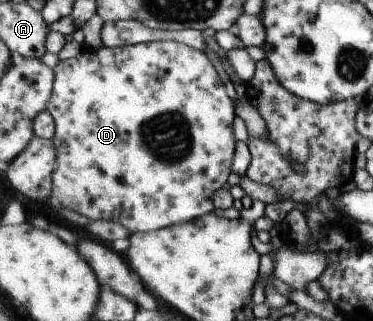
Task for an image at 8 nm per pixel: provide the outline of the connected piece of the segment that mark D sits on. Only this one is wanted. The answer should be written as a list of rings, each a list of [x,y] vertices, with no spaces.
[[[174,40],[138,43],[118,48],[103,46],[100,49],[84,48],[76,58],[59,61],[54,68],[53,94],[47,111],[54,116],[56,134],[53,138],[57,146],[58,166],[53,174],[52,199],[61,207],[83,214],[90,221],[112,221],[122,224],[131,233],[155,231],[186,222],[192,222],[215,208],[214,196],[228,182],[232,172],[232,160],[236,150],[234,136],[234,102],[218,70],[210,62],[204,51],[197,50]]]

